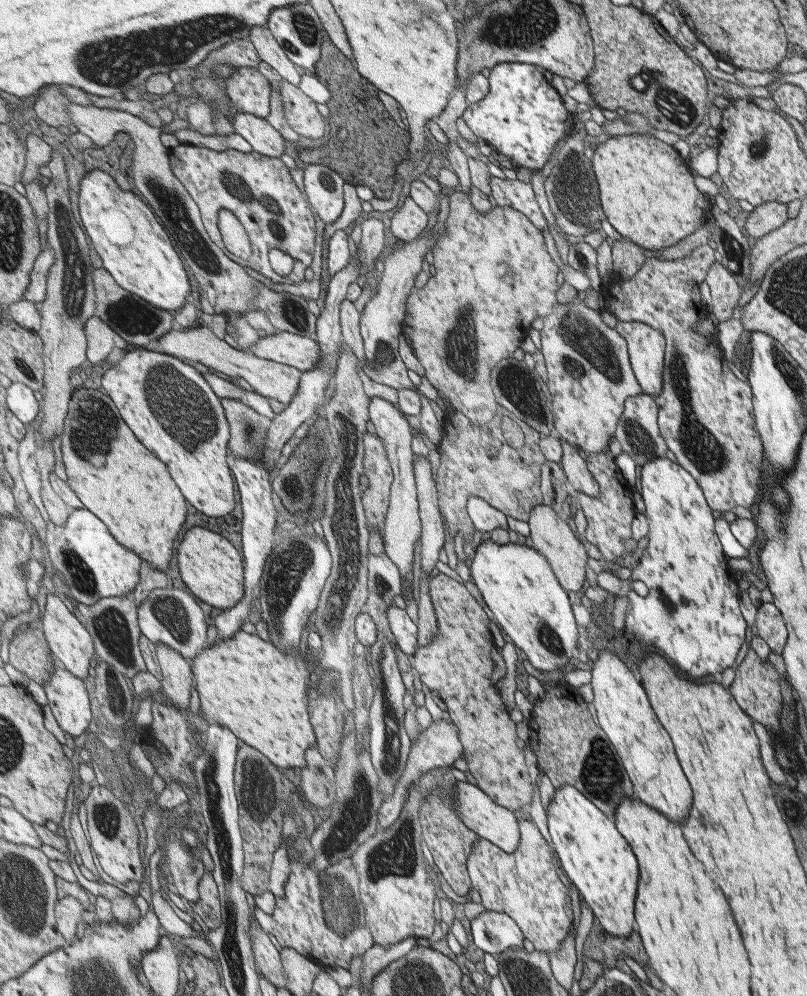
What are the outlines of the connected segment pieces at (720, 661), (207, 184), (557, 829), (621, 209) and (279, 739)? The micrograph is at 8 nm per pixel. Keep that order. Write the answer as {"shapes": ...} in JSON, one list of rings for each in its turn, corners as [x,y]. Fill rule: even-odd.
{"shapes":[[[[657,458],[641,466],[640,482],[636,489],[645,506],[647,524],[647,547],[643,551],[639,565],[629,570],[628,580],[639,580],[648,588],[645,597],[632,590],[627,593],[629,599],[625,607],[626,632],[632,632],[639,642],[653,644],[663,650],[663,656],[671,660],[679,670],[691,677],[702,677],[722,673],[725,668],[735,664],[737,652],[745,638],[745,622],[739,614],[737,586],[731,580],[729,568],[723,560],[723,551],[715,532],[713,532],[713,514],[696,479],[677,463],[667,458]]],[[[189,143],[173,148],[170,159],[173,174],[187,187],[187,192],[199,206],[199,216],[203,220],[205,230],[208,230],[209,238],[233,262],[248,267],[276,283],[304,282],[305,272],[313,264],[313,252],[317,244],[318,214],[312,208],[309,197],[299,190],[299,186],[291,178],[289,168],[283,164],[283,160],[255,150],[249,153],[234,149],[218,152]],[[223,210],[231,210],[245,225],[253,247],[253,256],[249,260],[233,254],[225,246],[219,228],[220,213]],[[271,248],[278,248],[295,260],[291,274],[280,276],[271,268],[269,264]]],[[[573,785],[558,787],[547,808],[547,820],[552,844],[563,862],[563,871],[567,872],[571,882],[575,882],[575,888],[585,898],[602,929],[614,936],[631,932],[635,922],[633,898],[637,886],[637,862],[613,822],[609,822]]],[[[621,134],[600,142],[591,158],[592,171],[598,182],[600,206],[607,222],[620,234],[642,249],[657,251],[673,246],[681,238],[697,230],[703,214],[701,206],[707,206],[705,196],[693,186],[693,176],[689,174],[683,158],[661,140],[651,135]]],[[[242,628],[237,634],[212,644],[199,656],[190,660],[196,682],[196,690],[203,702],[203,712],[217,720],[217,724],[233,730],[249,746],[261,750],[275,766],[297,768],[305,766],[305,752],[311,746],[317,746],[315,730],[309,720],[309,686],[311,670],[303,660],[303,654],[285,654],[274,642],[260,638],[256,633],[248,634]]]]}

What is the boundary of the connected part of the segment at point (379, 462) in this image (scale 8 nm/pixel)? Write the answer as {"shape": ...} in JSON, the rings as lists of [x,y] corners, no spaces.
{"shape":[[[367,432],[364,436],[364,445],[366,448],[364,474],[368,478],[368,487],[363,494],[363,502],[366,502],[371,531],[379,529],[382,536],[391,506],[390,498],[395,475],[383,438]]]}

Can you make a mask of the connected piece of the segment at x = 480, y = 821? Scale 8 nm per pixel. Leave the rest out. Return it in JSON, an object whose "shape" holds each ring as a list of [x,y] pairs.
{"shape":[[[459,781],[455,785],[458,790],[458,793],[455,794],[455,800],[458,806],[458,814],[461,814],[462,821],[481,838],[490,840],[497,846],[502,847],[504,851],[513,854],[522,842],[521,820],[518,814],[495,802],[495,799],[483,792],[475,782]]]}

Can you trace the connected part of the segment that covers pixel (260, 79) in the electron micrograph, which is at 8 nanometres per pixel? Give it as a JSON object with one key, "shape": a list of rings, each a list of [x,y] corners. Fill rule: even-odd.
{"shape":[[[239,67],[225,80],[225,91],[238,112],[267,118],[271,114],[271,82],[256,67]]]}

